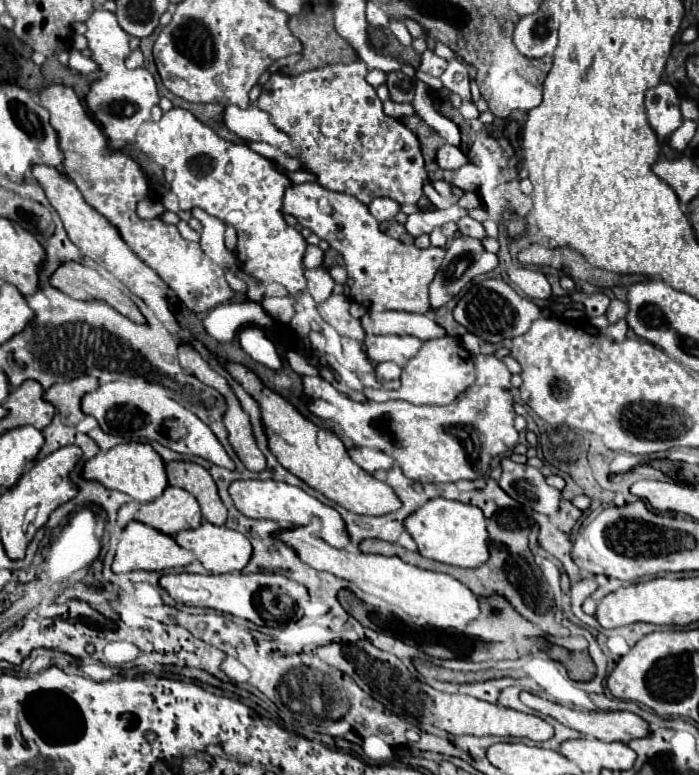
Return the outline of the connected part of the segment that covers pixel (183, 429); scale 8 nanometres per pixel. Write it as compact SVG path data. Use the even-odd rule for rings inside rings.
M128 382L100 384L96 390L82 396L82 412L88 416L94 416L98 420L98 426L106 434L122 436L126 440L148 438L152 442L160 442L162 446L174 452L200 456L228 470L234 468L234 462L228 458L228 454L218 444L212 430L200 418L196 418L190 410L180 406L176 400L166 398L148 386L128 384Z

